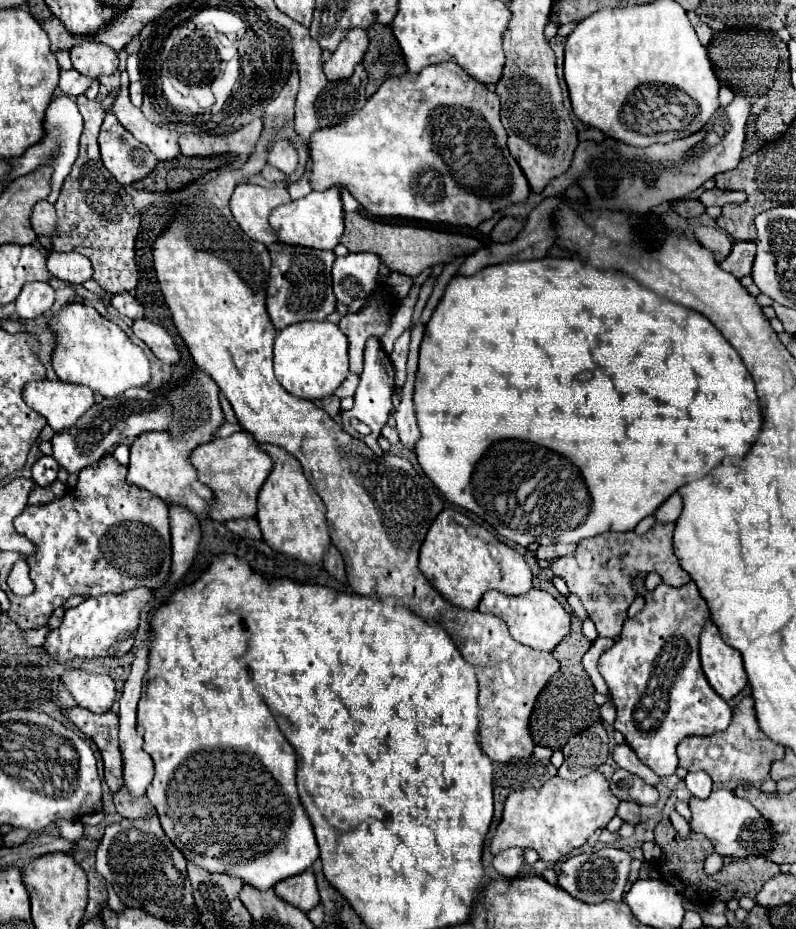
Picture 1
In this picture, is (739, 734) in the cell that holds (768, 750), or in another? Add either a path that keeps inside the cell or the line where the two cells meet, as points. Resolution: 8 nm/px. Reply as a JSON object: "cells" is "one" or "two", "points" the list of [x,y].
{"cells":"one","points":[[739,737]]}

